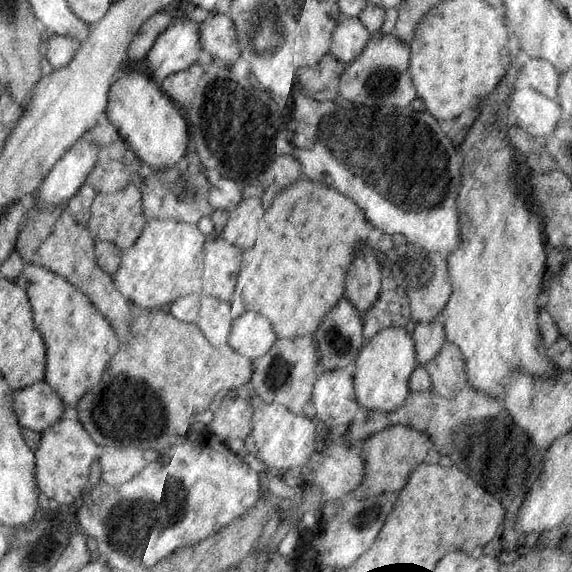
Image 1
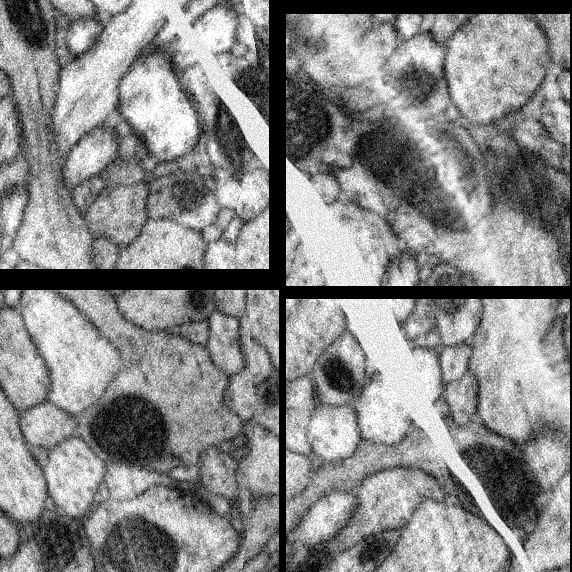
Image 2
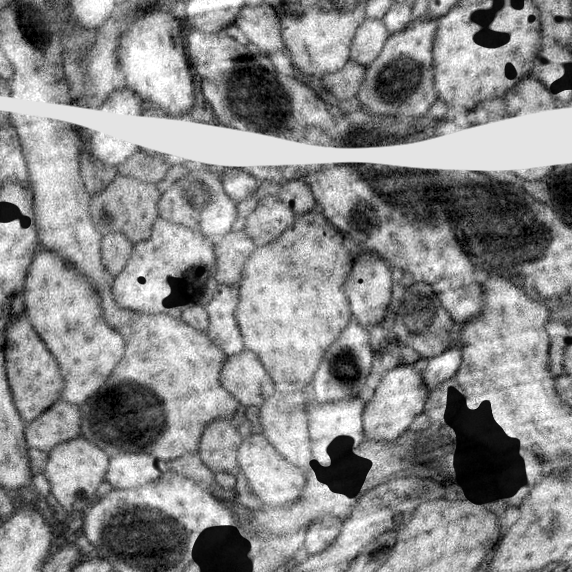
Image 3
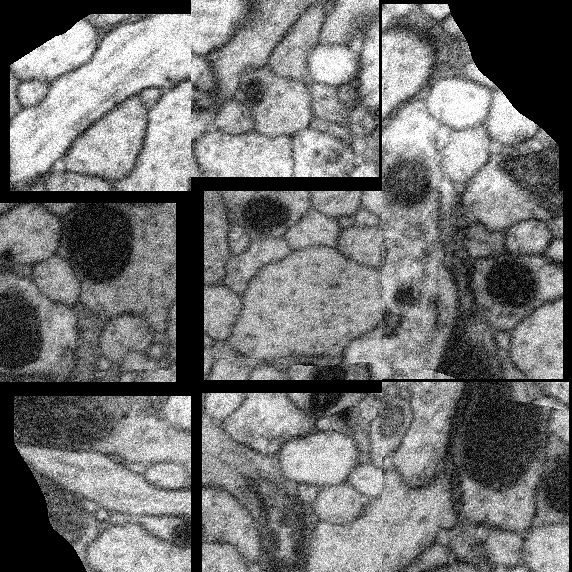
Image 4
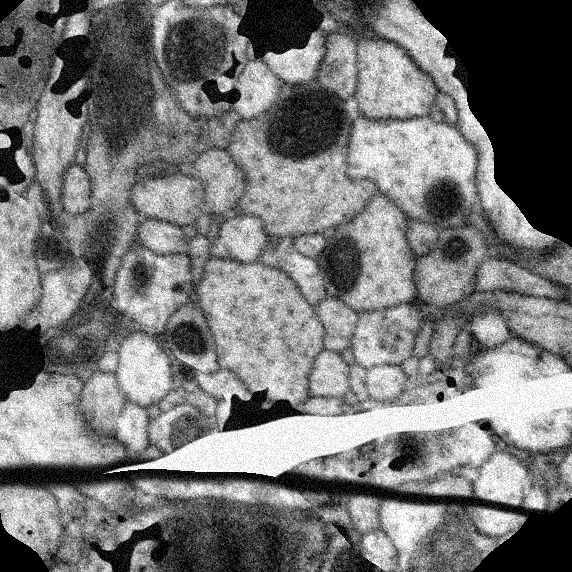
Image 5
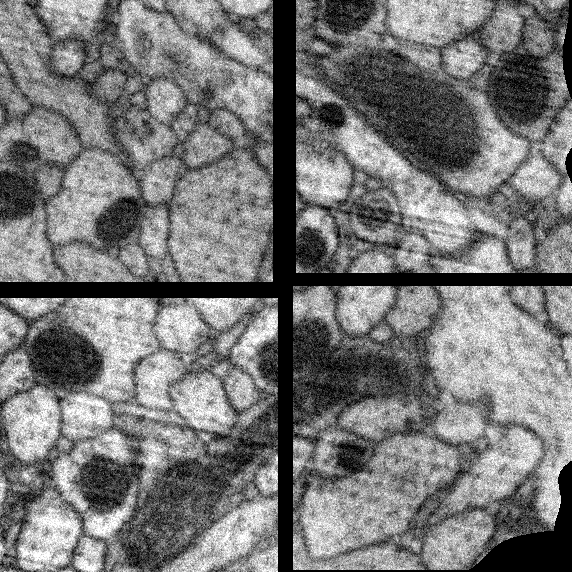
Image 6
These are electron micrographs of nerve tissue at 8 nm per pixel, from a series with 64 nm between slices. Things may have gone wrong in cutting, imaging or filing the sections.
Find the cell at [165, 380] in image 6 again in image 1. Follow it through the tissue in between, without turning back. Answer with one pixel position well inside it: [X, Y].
[234, 420]

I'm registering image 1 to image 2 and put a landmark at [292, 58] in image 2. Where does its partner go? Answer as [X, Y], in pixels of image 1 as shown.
[248, 64]

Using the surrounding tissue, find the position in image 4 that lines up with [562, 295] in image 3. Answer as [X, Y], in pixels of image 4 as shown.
[474, 531]

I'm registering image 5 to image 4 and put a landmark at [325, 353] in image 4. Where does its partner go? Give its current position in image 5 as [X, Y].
[213, 348]

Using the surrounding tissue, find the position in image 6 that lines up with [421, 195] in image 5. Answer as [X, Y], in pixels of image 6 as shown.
[21, 215]

